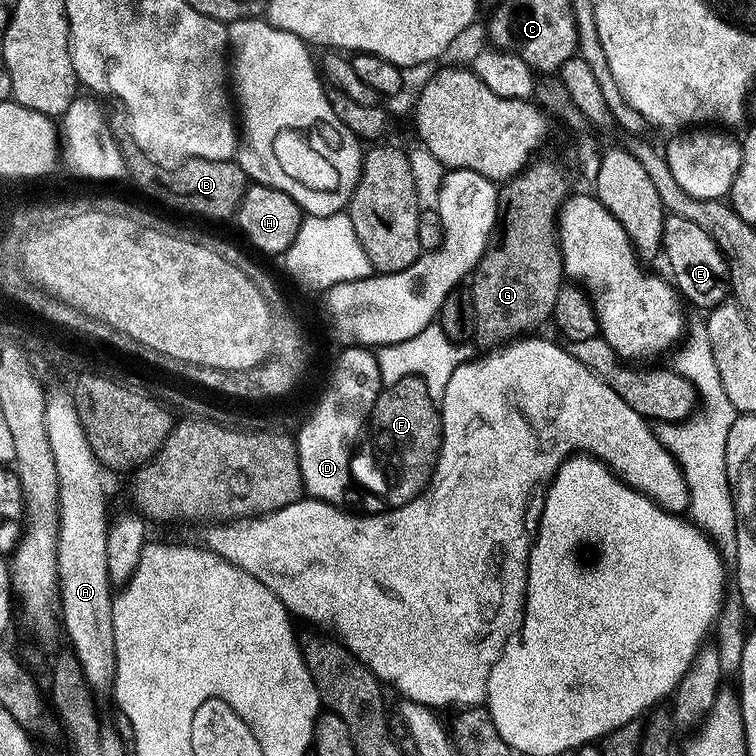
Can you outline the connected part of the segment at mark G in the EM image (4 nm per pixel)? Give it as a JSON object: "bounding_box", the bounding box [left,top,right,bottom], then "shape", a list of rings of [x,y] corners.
{"bounding_box":[470,176,566,350],"shape":[[[516,176],[510,180],[505,180],[499,185],[496,193],[496,221],[492,227],[492,233],[488,239],[488,245],[484,248],[482,258],[476,264],[476,267],[472,269],[470,273],[470,291],[474,298],[474,318],[476,319],[476,335],[474,337],[475,343],[480,343],[484,350],[495,350],[503,345],[512,343],[513,340],[518,340],[527,337],[535,330],[539,324],[548,324],[552,318],[552,311],[554,310],[554,302],[558,298],[558,290],[566,282],[564,275],[564,263],[562,262],[562,254],[560,253],[560,234],[558,231],[558,221],[560,218],[560,212],[554,212],[550,210],[550,200],[536,200],[536,194],[516,194],[514,188],[514,182],[518,182]]]}

